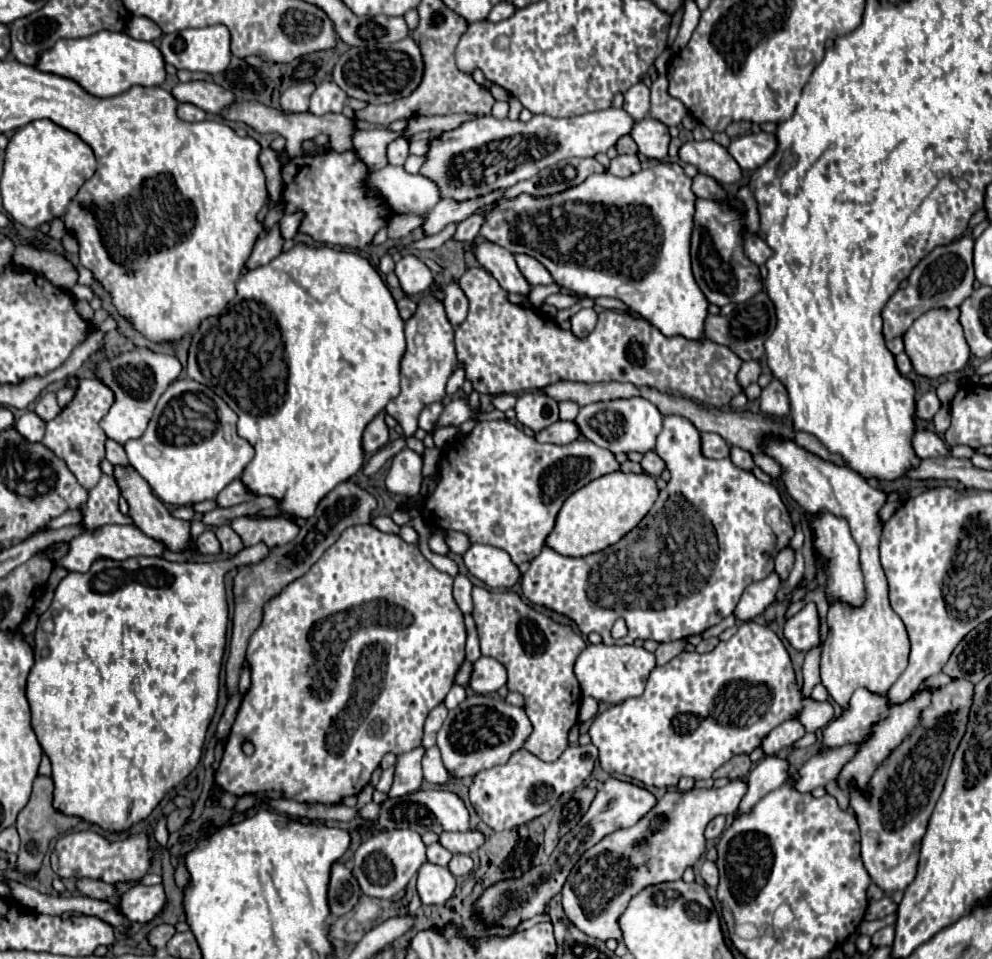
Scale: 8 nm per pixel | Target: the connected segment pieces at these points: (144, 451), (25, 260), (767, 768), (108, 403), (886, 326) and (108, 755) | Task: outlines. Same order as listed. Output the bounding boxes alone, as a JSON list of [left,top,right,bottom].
[[123,378,253,506],[13,246,79,290],[739,754,789,812],[41,378,115,490],[883,236,973,340],[27,542,269,832]]

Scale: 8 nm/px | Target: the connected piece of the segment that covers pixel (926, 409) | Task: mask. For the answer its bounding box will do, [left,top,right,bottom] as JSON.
[915,390,939,420]

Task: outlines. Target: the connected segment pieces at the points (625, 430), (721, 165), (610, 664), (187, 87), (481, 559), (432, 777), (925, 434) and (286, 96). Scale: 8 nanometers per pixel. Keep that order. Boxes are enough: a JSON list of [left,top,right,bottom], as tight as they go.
[[575,398,663,452],[679,140,741,184],[575,644,657,704],[171,80,235,114],[463,544,521,588],[423,746,455,784],[913,430,949,458],[281,80,315,112]]

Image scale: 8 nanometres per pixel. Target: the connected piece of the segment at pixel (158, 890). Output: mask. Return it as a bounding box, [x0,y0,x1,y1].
[117,884,165,922]

